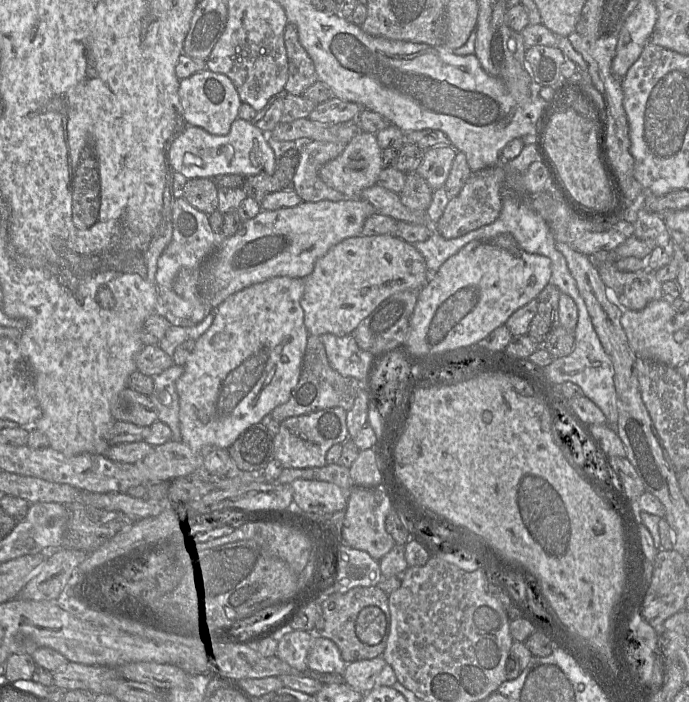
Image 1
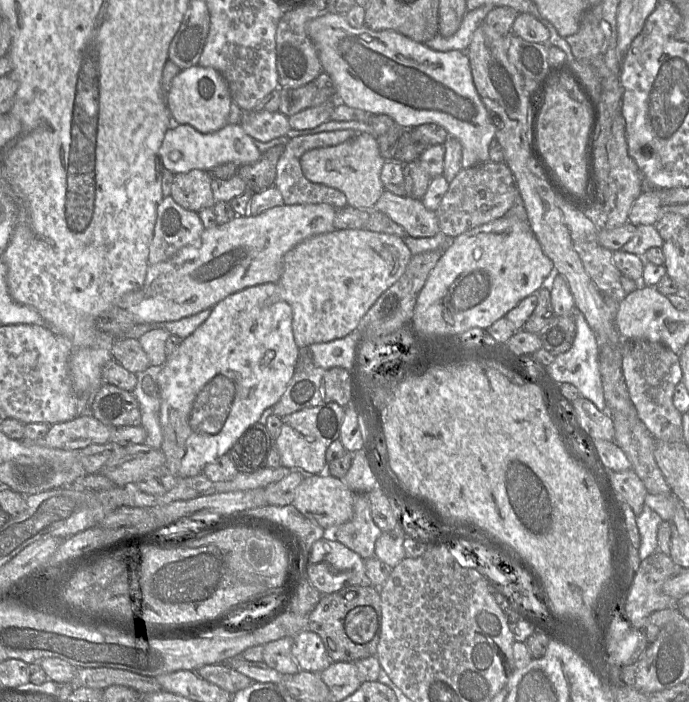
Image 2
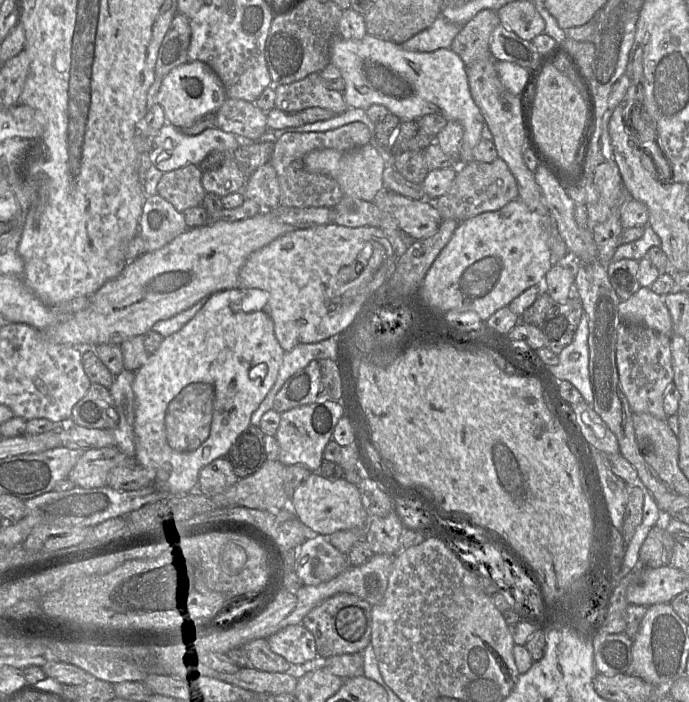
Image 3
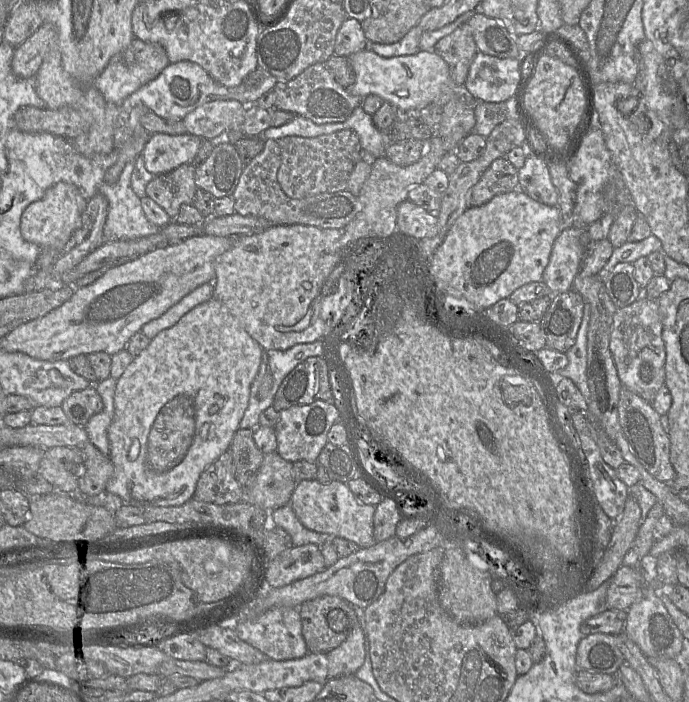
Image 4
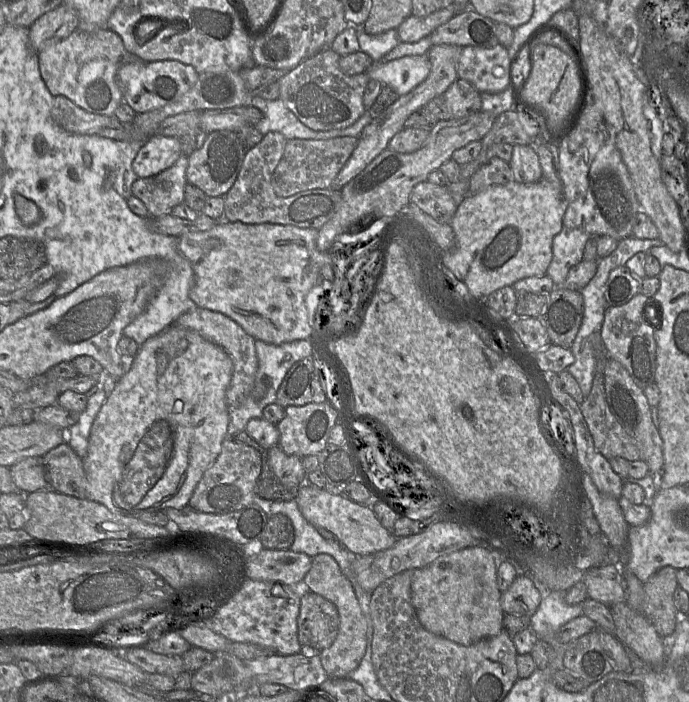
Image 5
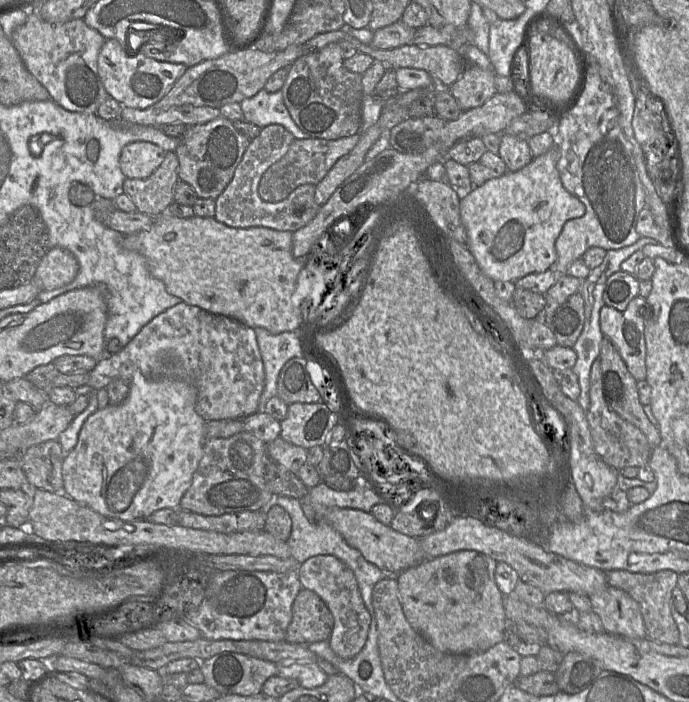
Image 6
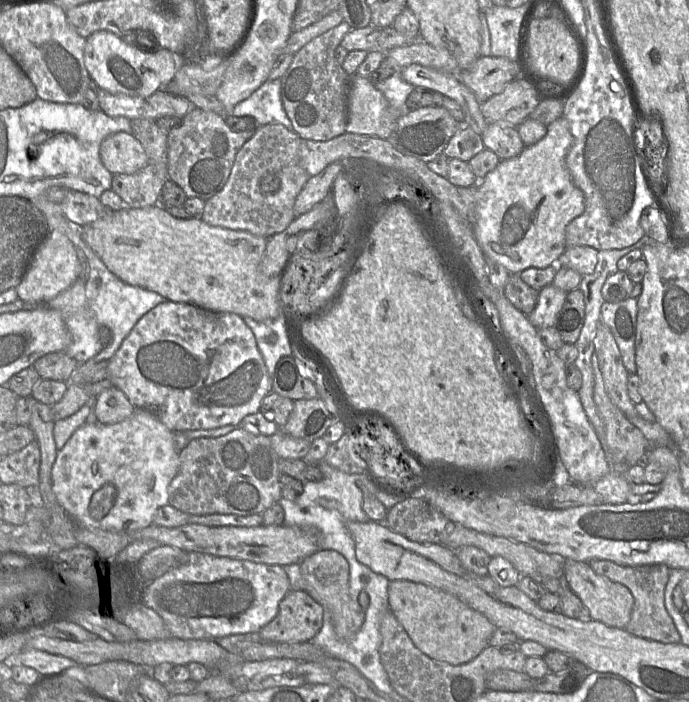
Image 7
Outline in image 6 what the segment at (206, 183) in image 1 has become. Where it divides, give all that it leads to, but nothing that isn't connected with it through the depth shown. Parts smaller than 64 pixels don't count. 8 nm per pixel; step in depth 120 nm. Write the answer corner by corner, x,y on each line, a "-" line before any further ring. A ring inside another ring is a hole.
166,152
162,164
149,177
125,179
123,192
133,201
137,212
153,217
166,214
174,202
174,186
179,180
178,168
175,152

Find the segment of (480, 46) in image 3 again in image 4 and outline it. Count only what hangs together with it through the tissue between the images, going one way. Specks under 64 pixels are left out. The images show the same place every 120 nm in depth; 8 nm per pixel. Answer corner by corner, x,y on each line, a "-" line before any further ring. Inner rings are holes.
464,23
440,39
434,46
434,52
447,62
455,86
463,87
469,67
478,52
470,26

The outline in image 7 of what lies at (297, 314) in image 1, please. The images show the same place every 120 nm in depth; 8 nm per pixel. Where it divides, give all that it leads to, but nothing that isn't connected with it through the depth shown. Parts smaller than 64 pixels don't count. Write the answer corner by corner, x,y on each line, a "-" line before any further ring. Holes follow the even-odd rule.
136,410
127,419
115,424
103,424
96,422
85,423
80,426
67,441
65,446
59,450
53,467
53,492
58,503
78,526
97,528
113,532
136,532
153,524
157,510
169,503
169,485
177,475
180,467
179,452
174,445
174,434
155,415
146,410

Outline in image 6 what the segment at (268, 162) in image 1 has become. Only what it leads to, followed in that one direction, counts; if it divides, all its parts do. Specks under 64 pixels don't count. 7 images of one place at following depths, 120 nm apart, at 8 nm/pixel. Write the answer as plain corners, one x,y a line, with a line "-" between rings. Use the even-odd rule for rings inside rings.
134,141
123,147
120,168
129,179
145,179
162,164
165,155
166,152
153,143

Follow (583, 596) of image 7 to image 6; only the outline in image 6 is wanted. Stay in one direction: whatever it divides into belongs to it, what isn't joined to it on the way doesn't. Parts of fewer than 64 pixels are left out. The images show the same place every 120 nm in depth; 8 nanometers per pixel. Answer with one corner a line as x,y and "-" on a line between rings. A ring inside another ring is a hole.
607,586
589,599
592,611
599,616
606,633
630,639
646,637
638,603
626,592

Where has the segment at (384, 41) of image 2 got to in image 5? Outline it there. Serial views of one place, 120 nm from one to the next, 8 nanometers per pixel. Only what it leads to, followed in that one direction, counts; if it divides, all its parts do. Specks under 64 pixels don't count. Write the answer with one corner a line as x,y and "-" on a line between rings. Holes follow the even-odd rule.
427,55
405,56
389,62
375,62
366,71
370,80
391,87
399,96
409,93
429,75

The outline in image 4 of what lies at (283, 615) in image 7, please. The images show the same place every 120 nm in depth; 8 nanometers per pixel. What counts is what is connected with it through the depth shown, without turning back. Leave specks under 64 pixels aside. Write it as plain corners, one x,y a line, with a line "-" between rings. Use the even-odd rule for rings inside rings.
326,595
306,601
299,606
298,611
308,652
316,654
327,654
337,648
359,623
355,608
338,596

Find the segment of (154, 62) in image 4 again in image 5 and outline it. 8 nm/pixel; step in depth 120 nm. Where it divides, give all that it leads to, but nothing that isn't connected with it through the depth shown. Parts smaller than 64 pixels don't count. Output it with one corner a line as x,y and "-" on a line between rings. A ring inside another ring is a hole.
76,29
67,38
37,52
41,77
49,92
64,96
80,108
93,114
112,117
123,103
123,95
116,83
118,70
125,64
139,60
129,53
121,37
109,29
87,32

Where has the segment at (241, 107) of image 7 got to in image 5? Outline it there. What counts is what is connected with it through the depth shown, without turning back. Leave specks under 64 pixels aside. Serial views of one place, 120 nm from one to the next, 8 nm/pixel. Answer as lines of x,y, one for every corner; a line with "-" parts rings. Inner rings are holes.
257,95
252,97
250,106
257,108
263,114
263,118
255,125
263,136
269,132
279,132
287,140
328,140
344,136
359,138
363,129
372,121
372,117
367,111
349,127
329,131
314,131
300,122
280,98
268,101

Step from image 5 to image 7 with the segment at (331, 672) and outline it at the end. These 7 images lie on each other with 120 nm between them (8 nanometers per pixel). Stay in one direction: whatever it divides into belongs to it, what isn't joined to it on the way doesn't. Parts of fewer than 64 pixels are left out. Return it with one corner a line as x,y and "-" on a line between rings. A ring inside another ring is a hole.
318,550
300,562
301,574
306,583
312,587
329,608
336,636
347,640
362,627
365,610
353,600
349,592
349,563
335,550

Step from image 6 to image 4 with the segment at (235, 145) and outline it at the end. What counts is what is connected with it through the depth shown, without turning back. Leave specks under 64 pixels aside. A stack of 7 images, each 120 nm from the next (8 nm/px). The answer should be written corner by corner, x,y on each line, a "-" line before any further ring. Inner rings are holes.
220,142
208,158
195,167
194,181
197,188
211,193
215,198
231,196
243,168
234,144

